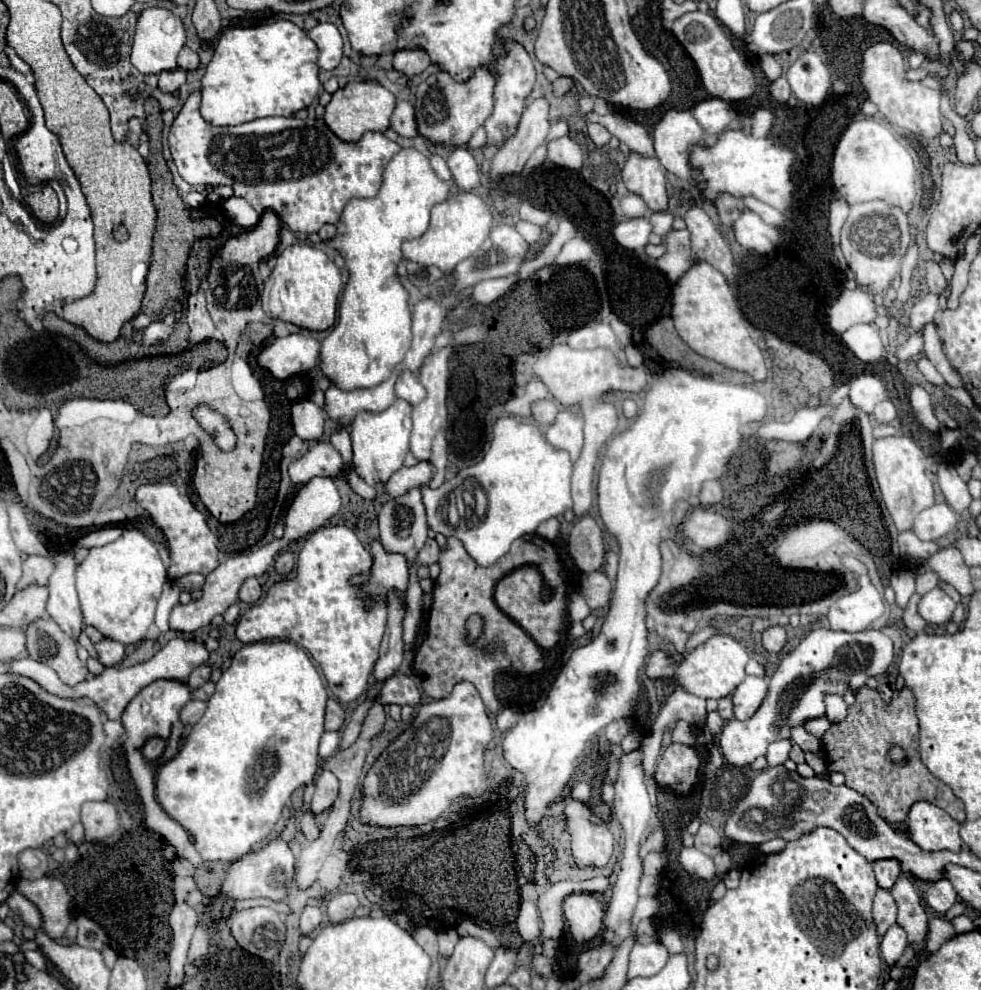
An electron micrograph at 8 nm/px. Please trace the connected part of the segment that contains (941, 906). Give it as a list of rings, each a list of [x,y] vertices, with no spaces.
[[[938,880],[934,884],[930,884],[928,888],[928,894],[926,894],[926,902],[932,910],[936,910],[938,914],[944,916],[944,912],[954,904],[958,902],[958,894],[954,892],[952,884],[948,880]]]

